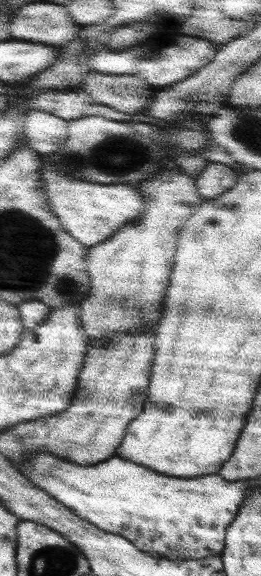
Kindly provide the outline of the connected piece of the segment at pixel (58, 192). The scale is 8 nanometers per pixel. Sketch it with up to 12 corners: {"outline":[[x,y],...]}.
{"outline":[[42,164],[42,190],[90,247],[146,209],[135,185],[72,179]]}

